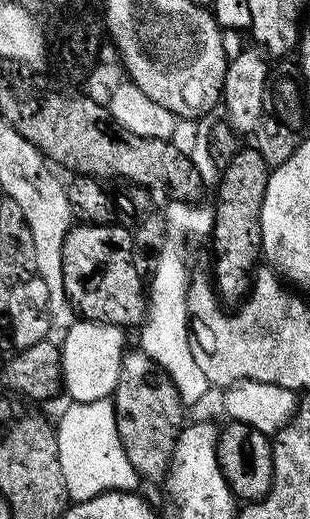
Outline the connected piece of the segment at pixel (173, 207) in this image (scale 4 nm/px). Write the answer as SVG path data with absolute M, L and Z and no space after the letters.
M170 200L164 208L166 240L156 254L151 281L147 285L146 316L140 326L138 348L171 379L182 402L189 406L199 402L211 389L207 377L200 371L191 354L189 341L189 314L186 309L186 289L191 278L185 261L185 240L197 233L210 234L214 217L207 205L195 206L186 200Z

